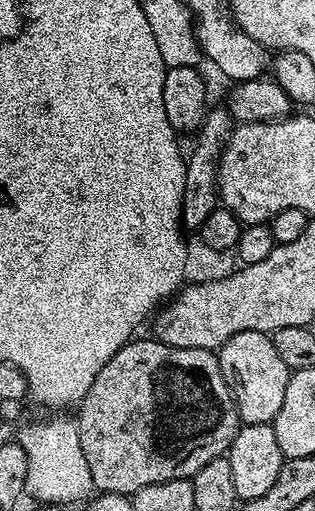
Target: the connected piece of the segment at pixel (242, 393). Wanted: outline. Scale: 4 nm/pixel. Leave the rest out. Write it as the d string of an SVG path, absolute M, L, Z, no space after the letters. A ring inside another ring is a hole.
M238 331L238 335L226 339L226 343L218 351L218 356L222 379L226 379L226 387L230 387L241 422L245 425L267 425L272 422L286 396L290 371L278 356L271 336L258 331Z

